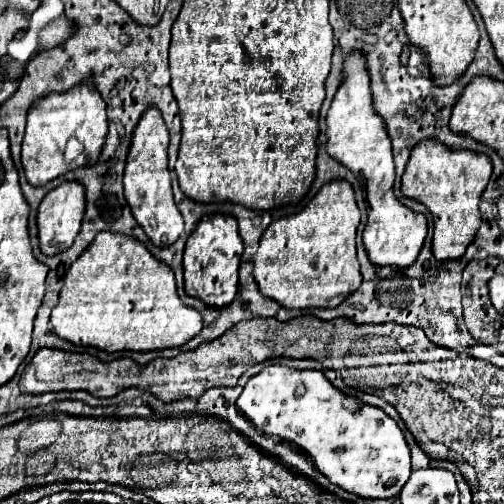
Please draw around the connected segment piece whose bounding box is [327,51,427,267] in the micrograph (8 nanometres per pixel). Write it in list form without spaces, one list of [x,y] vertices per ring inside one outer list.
[[[357,51],[347,57],[343,67],[345,79],[327,113],[327,153],[345,165],[365,189],[369,201],[369,219],[363,231],[363,243],[369,261],[375,265],[395,265],[409,267],[415,263],[417,255],[427,237],[427,219],[401,205],[393,195],[395,165],[391,155],[391,139],[385,131],[383,119],[373,111],[373,97],[369,91],[369,75],[365,69],[363,55]]]

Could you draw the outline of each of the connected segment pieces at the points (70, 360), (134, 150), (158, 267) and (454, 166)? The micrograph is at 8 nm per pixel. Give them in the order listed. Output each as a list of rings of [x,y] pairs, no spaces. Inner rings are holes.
[[[223,339],[203,343],[195,351],[181,353],[175,359],[155,359],[149,365],[137,365],[133,359],[101,363],[97,357],[87,353],[39,349],[21,375],[21,391],[33,395],[47,391],[89,391],[95,397],[115,397],[127,387],[137,387],[143,391],[149,389],[157,399],[171,403],[187,397],[199,397],[211,387],[235,385],[251,365],[255,365],[255,361],[239,361],[235,365],[231,365],[231,361],[223,363]]]
[[[149,109],[133,133],[133,143],[127,155],[127,167],[125,167],[125,199],[131,207],[131,213],[135,221],[143,227],[147,237],[157,247],[169,247],[173,245],[181,233],[183,233],[183,217],[173,201],[171,191],[171,175],[167,167],[167,147],[169,147],[169,133],[165,129],[165,123],[161,119],[161,113],[157,109]]]
[[[103,231],[95,243],[71,265],[59,303],[51,313],[53,333],[75,345],[117,351],[159,351],[181,347],[201,327],[199,311],[185,307],[177,295],[173,271],[155,259],[143,243],[129,235]]]
[[[435,139],[421,141],[413,151],[403,173],[401,191],[423,203],[433,215],[433,255],[439,261],[461,259],[467,247],[473,243],[477,229],[481,225],[479,201],[491,177],[491,159],[487,155],[477,155],[471,151],[451,151]]]

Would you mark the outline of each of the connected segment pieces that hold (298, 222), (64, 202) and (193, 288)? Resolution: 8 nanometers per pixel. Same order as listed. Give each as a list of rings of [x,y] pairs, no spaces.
[[[343,179],[325,183],[301,213],[273,221],[263,233],[257,255],[253,257],[253,277],[257,281],[259,291],[287,309],[331,309],[341,305],[343,299],[347,299],[347,295],[353,295],[359,289],[361,283],[361,271],[355,249],[357,225],[359,207],[355,203],[353,187]]]
[[[65,181],[51,193],[47,193],[37,211],[37,229],[39,229],[39,249],[43,255],[57,255],[63,249],[71,247],[75,235],[79,233],[81,219],[85,211],[85,191],[75,181]]]
[[[211,215],[201,219],[195,231],[189,235],[183,255],[185,269],[185,293],[201,299],[209,307],[225,307],[237,295],[239,265],[243,255],[243,241],[237,229],[237,221],[231,215]]]

